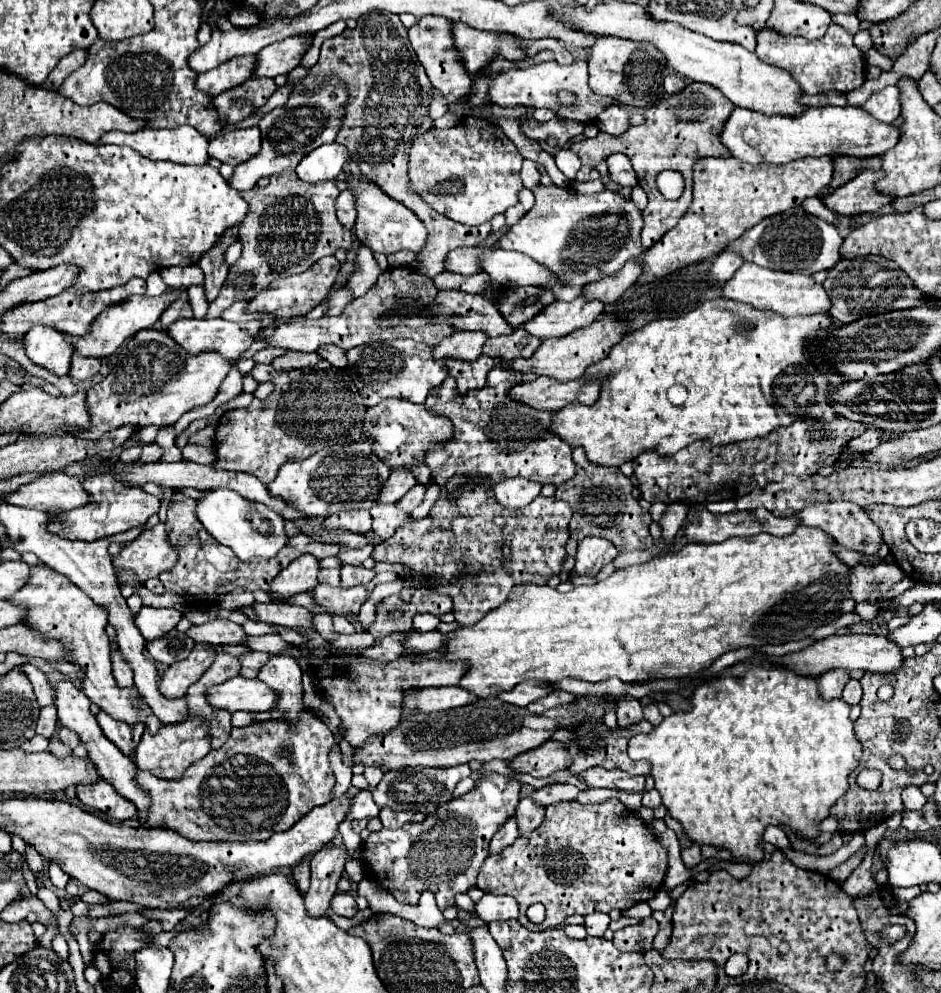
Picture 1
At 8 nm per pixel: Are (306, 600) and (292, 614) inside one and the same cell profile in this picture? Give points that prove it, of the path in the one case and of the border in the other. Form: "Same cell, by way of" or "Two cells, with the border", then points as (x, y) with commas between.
Two cells, with the border (288, 601), (289, 604), (299, 605), (300, 607), (310, 610), (311, 612), (313, 612), (313, 614)

